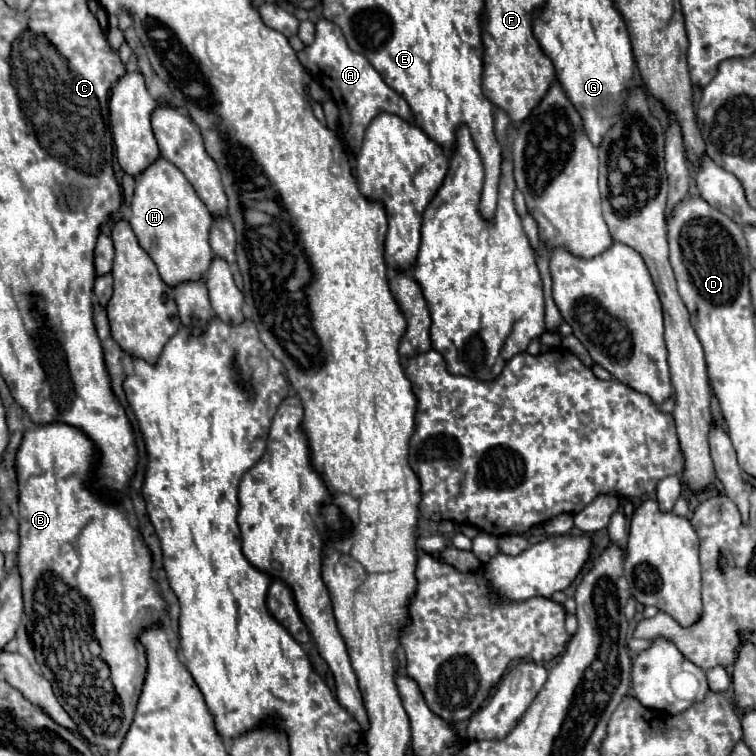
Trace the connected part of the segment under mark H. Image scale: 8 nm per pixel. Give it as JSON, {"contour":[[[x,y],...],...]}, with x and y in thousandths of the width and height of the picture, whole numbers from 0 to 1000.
{"contour":[[[217,206],[204,212],[180,235],[172,299],[220,376],[230,378],[230,373],[241,373],[241,368],[262,368],[262,362],[278,354],[283,341],[275,323],[278,294],[280,283],[272,270],[262,262],[246,233]]]}

